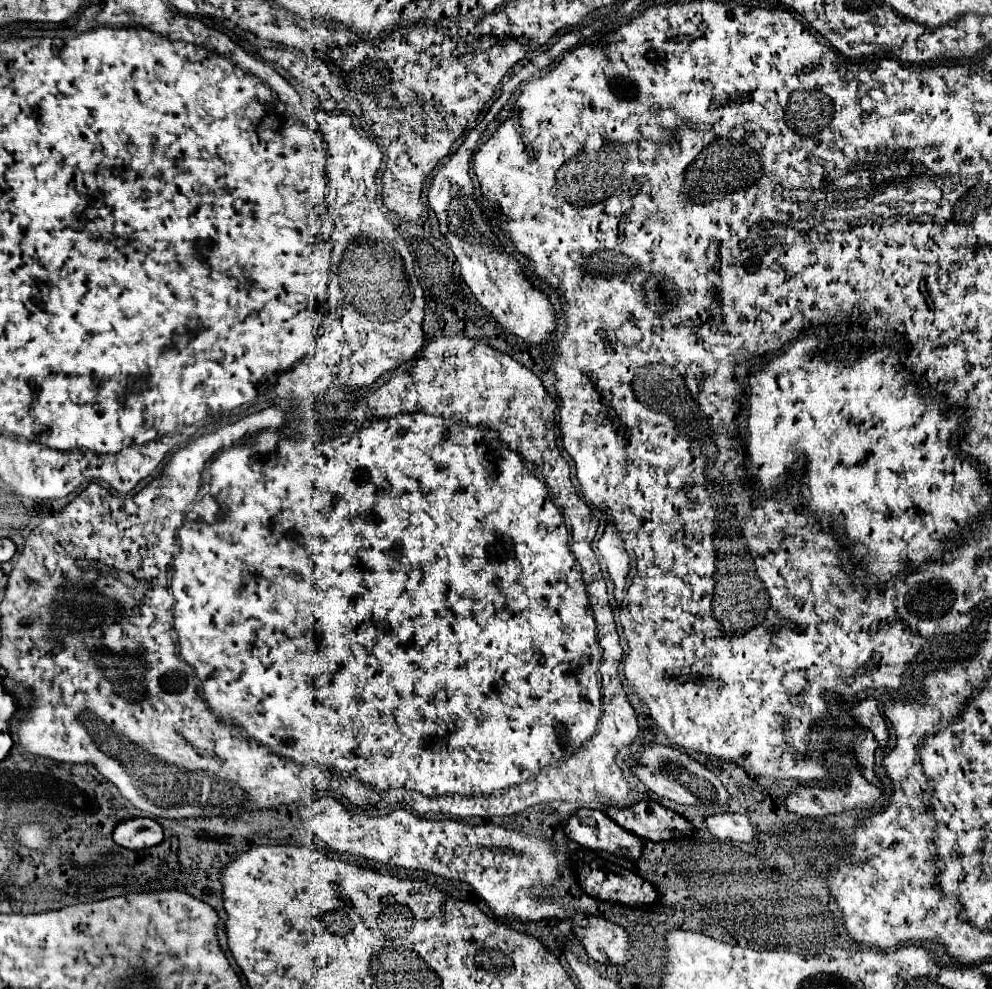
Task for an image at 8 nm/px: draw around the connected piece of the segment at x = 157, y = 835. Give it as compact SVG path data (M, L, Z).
M130 819L114 829L114 841L128 849L154 847L162 837L162 827L154 819Z

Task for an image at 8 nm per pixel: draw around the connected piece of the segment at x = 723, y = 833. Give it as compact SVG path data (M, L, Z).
M716 813L704 819L708 831L722 841L754 841L758 837L756 829L748 823L746 815L740 813Z

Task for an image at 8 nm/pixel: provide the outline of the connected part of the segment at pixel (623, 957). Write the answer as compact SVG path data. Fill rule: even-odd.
M588 915L588 925L586 927L574 925L572 931L594 961L604 963L604 965L628 963L630 937L620 925L610 923L596 915Z

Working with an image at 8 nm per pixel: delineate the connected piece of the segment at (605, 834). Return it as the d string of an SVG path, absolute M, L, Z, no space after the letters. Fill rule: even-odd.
M578 809L562 823L562 827L568 839L594 851L606 851L628 859L638 859L642 853L642 841L616 825L602 811Z

